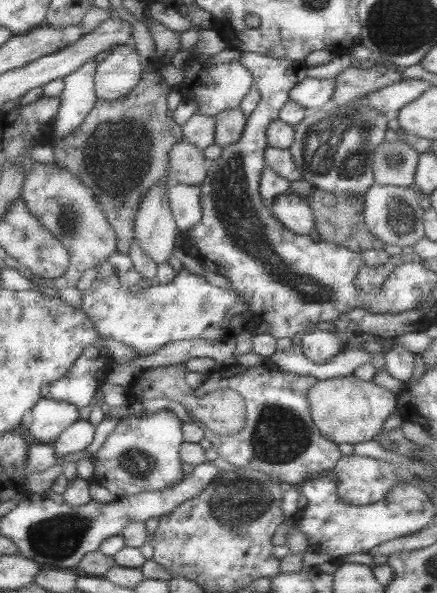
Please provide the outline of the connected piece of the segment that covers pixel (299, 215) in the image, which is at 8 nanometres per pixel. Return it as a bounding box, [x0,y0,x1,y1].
[269,192,314,235]

